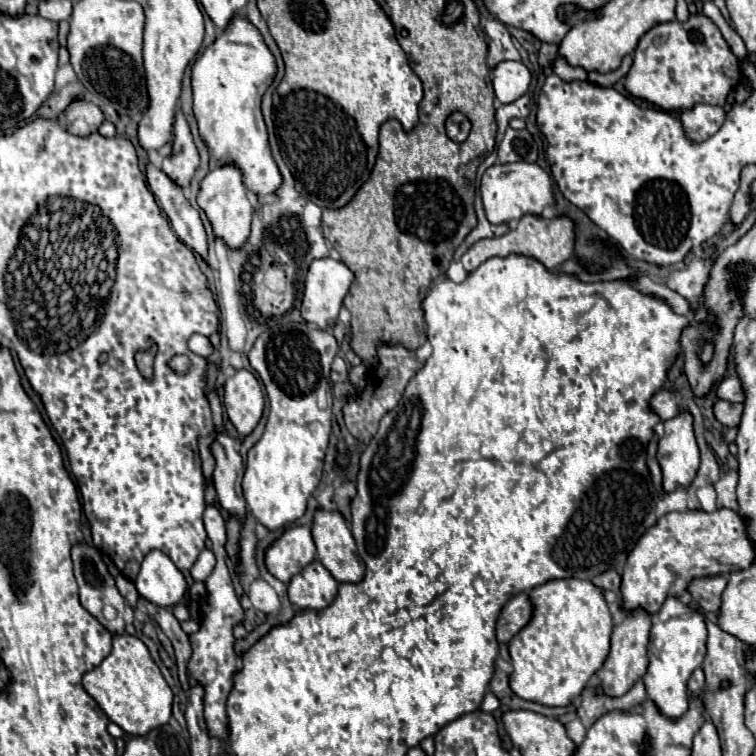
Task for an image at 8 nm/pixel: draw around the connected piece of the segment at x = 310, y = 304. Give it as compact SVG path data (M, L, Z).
M332 257L314 259L306 273L300 309L302 317L308 323L326 329L328 321L338 317L342 299L348 293L352 279L354 273L342 261Z

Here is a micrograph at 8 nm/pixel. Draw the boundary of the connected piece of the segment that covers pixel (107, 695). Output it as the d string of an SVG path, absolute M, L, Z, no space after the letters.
M114 635L112 651L104 661L84 675L84 689L96 699L102 711L130 735L146 735L150 729L168 723L172 713L172 689L136 635Z

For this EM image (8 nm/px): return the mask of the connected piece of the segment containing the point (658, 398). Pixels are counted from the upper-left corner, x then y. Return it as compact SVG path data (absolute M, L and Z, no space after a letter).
M658 391L652 399L650 399L650 409L662 419L672 419L678 411L678 401L676 401L676 395L672 391Z

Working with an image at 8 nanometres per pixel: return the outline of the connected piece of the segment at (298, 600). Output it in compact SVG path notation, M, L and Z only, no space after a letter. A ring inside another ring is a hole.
M316 559L292 577L288 585L290 603L298 609L322 609L332 603L338 593L338 581Z

